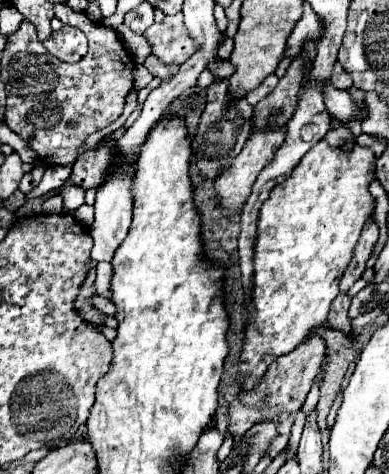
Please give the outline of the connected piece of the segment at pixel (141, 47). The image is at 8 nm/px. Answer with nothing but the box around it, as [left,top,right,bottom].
[118,26,150,64]

